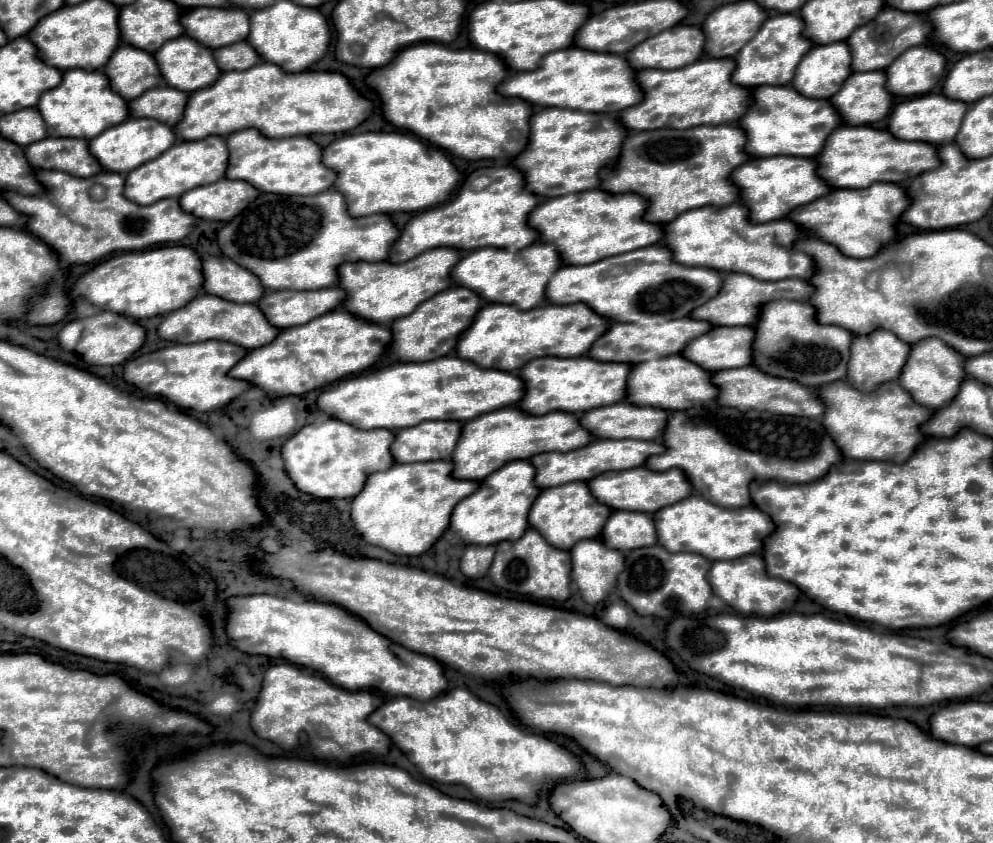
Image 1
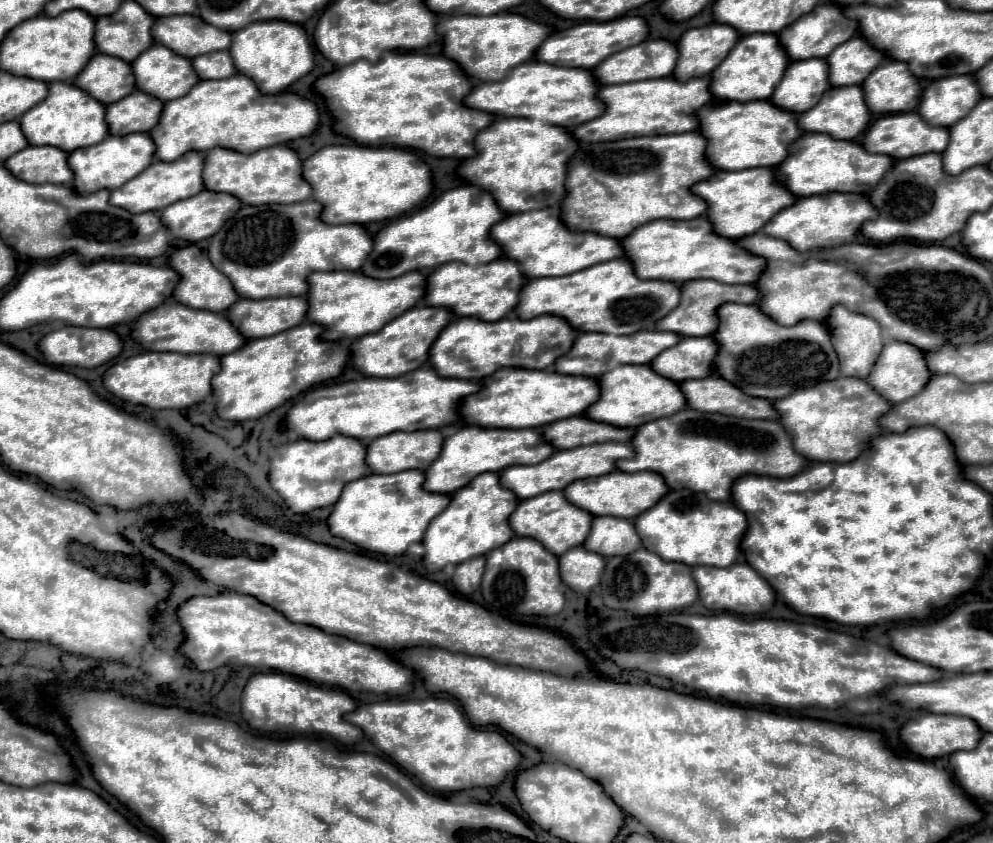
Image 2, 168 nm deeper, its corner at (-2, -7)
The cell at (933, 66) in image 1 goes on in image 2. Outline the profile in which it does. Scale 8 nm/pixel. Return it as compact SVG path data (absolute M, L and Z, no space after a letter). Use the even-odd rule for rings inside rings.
M882 63L862 81L860 87L870 113L908 113L918 107L920 81L908 71L906 63Z

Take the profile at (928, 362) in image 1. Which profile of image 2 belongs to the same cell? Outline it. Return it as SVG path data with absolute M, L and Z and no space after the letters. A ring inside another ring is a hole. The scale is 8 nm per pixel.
M888 343L882 349L882 355L878 355L878 359L874 361L874 367L870 367L870 375L866 375L866 383L878 393L882 395L886 401L890 403L902 403L908 397L918 395L926 383L930 381L930 371L926 367L926 361L922 357L922 351L910 343Z

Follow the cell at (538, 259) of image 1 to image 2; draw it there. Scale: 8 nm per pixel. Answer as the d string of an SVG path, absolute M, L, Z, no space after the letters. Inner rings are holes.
M496 259L494 263L484 263L478 267L446 263L442 267L436 267L426 277L424 303L430 307L446 307L458 317L474 315L476 319L498 321L512 311L524 283L526 277L520 273L520 267L510 259Z

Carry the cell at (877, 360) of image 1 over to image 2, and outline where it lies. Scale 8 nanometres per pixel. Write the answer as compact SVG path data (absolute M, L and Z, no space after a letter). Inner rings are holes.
M834 307L834 319L830 319L830 323L826 323L824 327L826 331L830 331L830 339L834 339L834 351L838 351L840 375L862 379L870 371L874 359L880 355L884 347L880 325L868 315L854 315L854 311L846 311L846 307Z

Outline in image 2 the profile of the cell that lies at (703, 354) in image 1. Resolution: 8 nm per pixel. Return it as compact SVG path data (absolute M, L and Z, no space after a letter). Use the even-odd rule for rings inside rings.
M682 337L678 345L658 353L648 365L658 375L672 381L702 379L710 375L710 363L716 357L716 343L708 337Z

